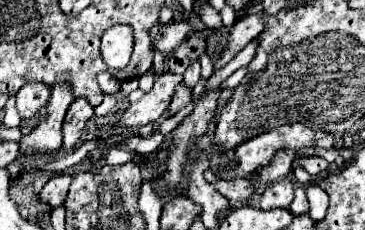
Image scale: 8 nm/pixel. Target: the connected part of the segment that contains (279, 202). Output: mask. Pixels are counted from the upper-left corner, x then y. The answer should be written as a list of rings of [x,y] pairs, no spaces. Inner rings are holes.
[[[282,179],[282,181],[276,181],[276,183],[270,183],[262,197],[260,197],[260,209],[288,209],[288,205],[292,203],[294,199],[294,185],[292,181],[288,179]]]

